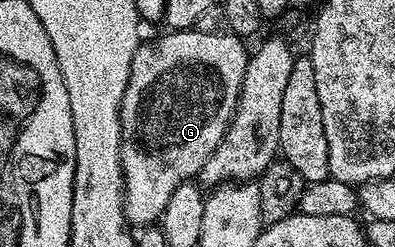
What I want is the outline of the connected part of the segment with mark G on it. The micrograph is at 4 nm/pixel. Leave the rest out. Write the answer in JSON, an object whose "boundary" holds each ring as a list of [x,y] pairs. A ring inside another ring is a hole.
{"boundary":[[[193,28],[190,30],[174,30],[171,32],[164,32],[161,38],[156,38],[153,42],[148,40],[141,41],[140,47],[134,52],[134,60],[130,64],[130,80],[126,84],[126,92],[122,96],[122,104],[120,105],[120,123],[122,124],[122,172],[124,173],[124,214],[127,216],[129,223],[136,228],[148,228],[153,224],[159,223],[163,216],[163,210],[166,204],[169,203],[170,196],[173,195],[174,190],[182,185],[183,182],[191,182],[199,175],[202,164],[206,164],[206,160],[210,160],[210,156],[214,152],[214,148],[218,148],[218,144],[224,139],[224,134],[227,132],[229,126],[232,125],[232,115],[236,112],[236,105],[240,99],[240,89],[242,89],[242,76],[246,76],[246,64],[248,63],[250,54],[246,49],[244,51],[245,43],[241,41],[237,35],[231,32],[223,32],[224,34],[207,34],[206,31],[200,30],[201,28]]]}

